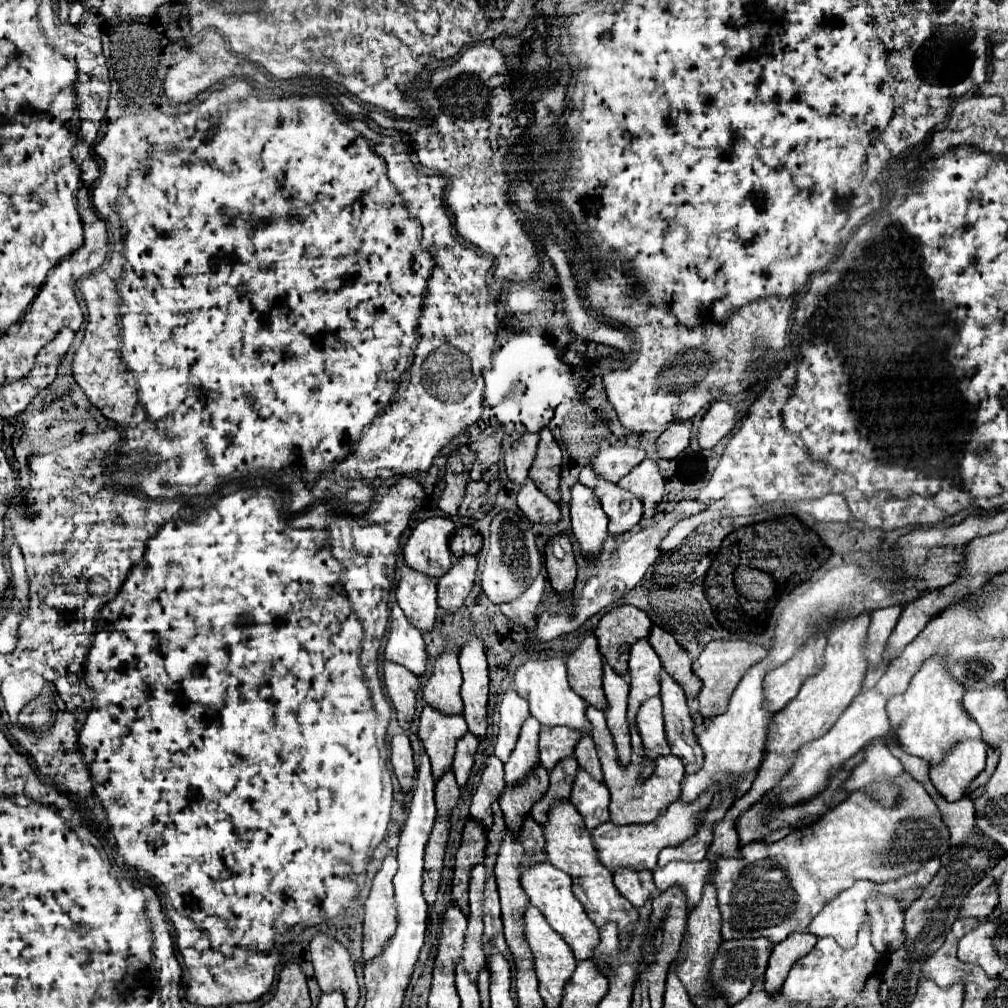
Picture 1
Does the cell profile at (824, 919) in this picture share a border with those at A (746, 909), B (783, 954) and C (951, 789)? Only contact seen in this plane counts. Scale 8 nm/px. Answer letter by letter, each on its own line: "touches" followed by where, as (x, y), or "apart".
A: touches (871, 881)
B: touches (813, 934)
C: apart

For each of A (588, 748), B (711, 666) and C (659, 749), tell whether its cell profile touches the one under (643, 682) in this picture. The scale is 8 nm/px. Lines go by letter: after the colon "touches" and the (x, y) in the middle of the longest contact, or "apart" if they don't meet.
A: apart
B: apart
C: touches (638, 729)

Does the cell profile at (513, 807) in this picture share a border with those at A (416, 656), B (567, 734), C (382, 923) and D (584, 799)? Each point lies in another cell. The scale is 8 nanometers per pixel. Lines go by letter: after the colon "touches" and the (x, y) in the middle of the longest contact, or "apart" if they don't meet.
A: apart
B: touches (544, 767)
C: apart
D: apart

